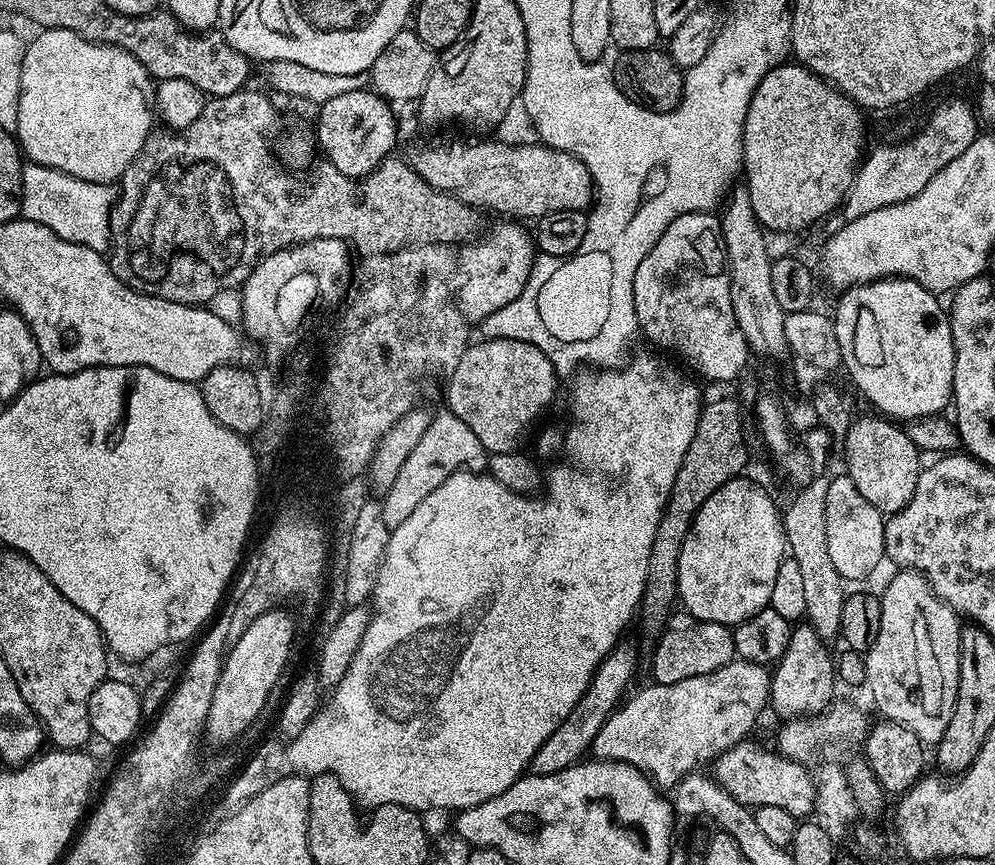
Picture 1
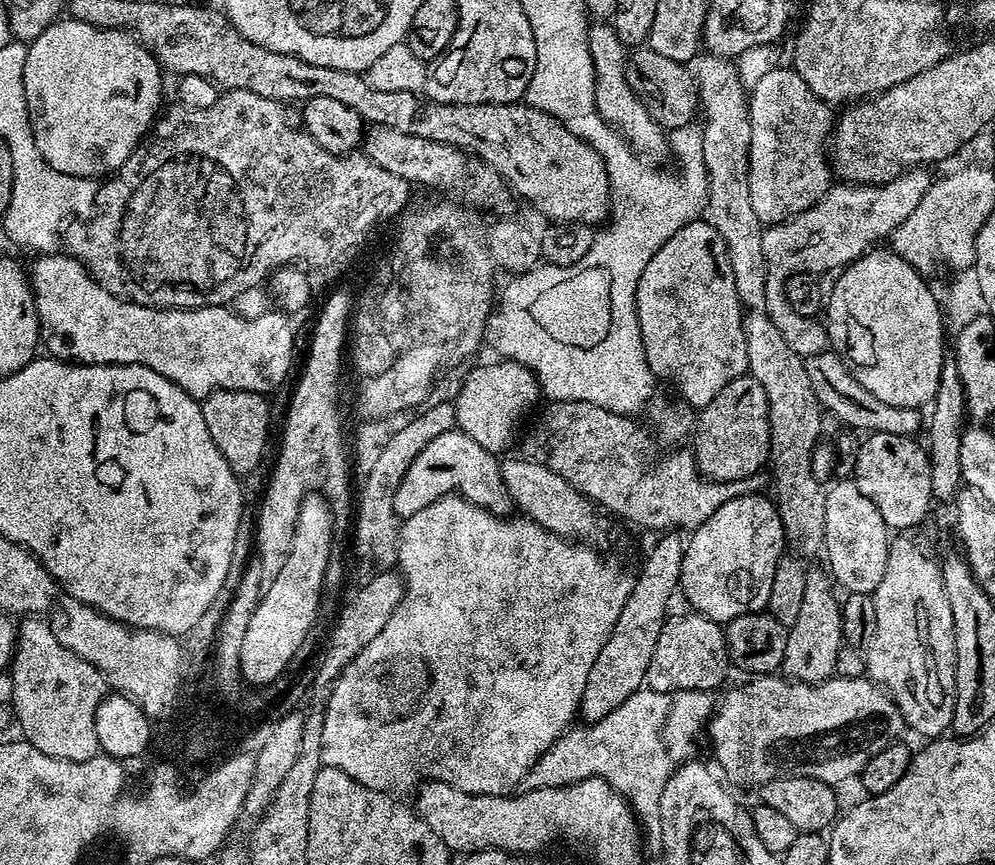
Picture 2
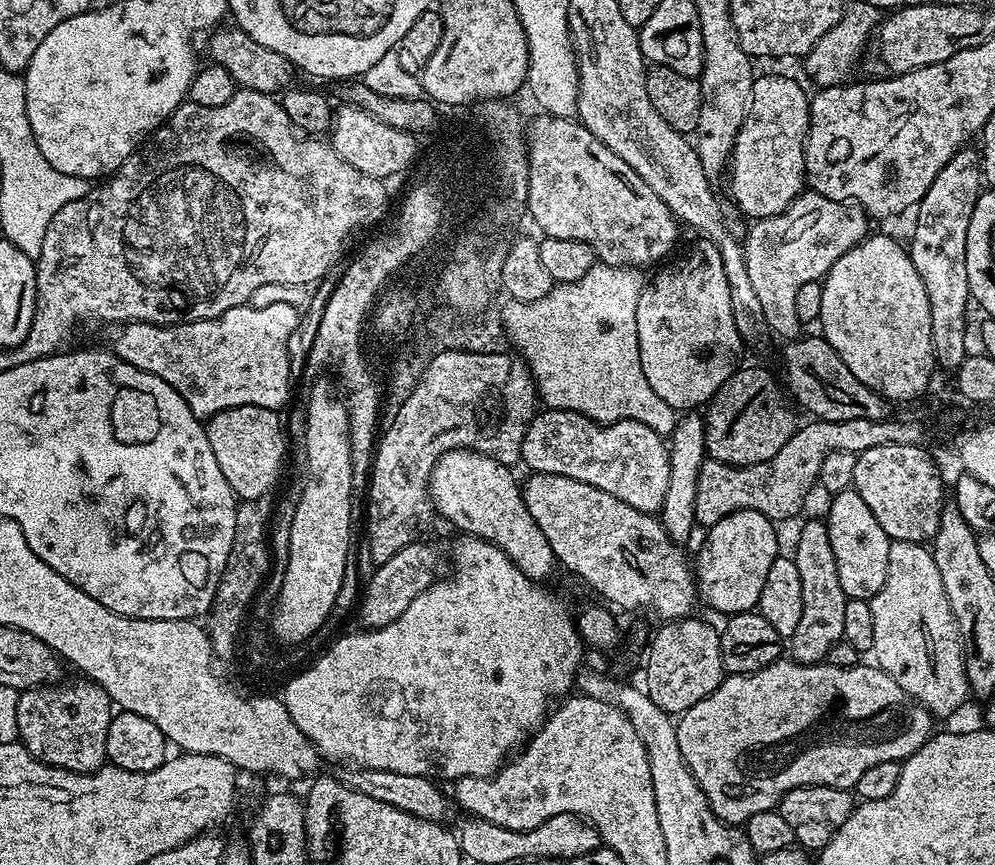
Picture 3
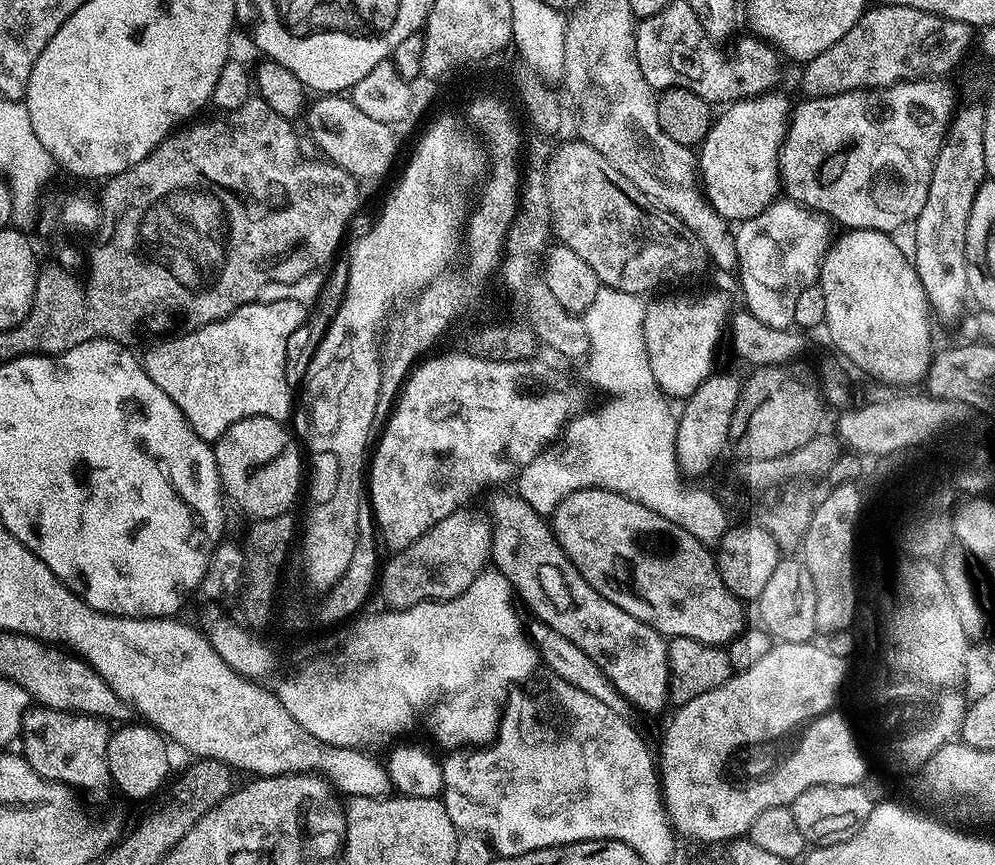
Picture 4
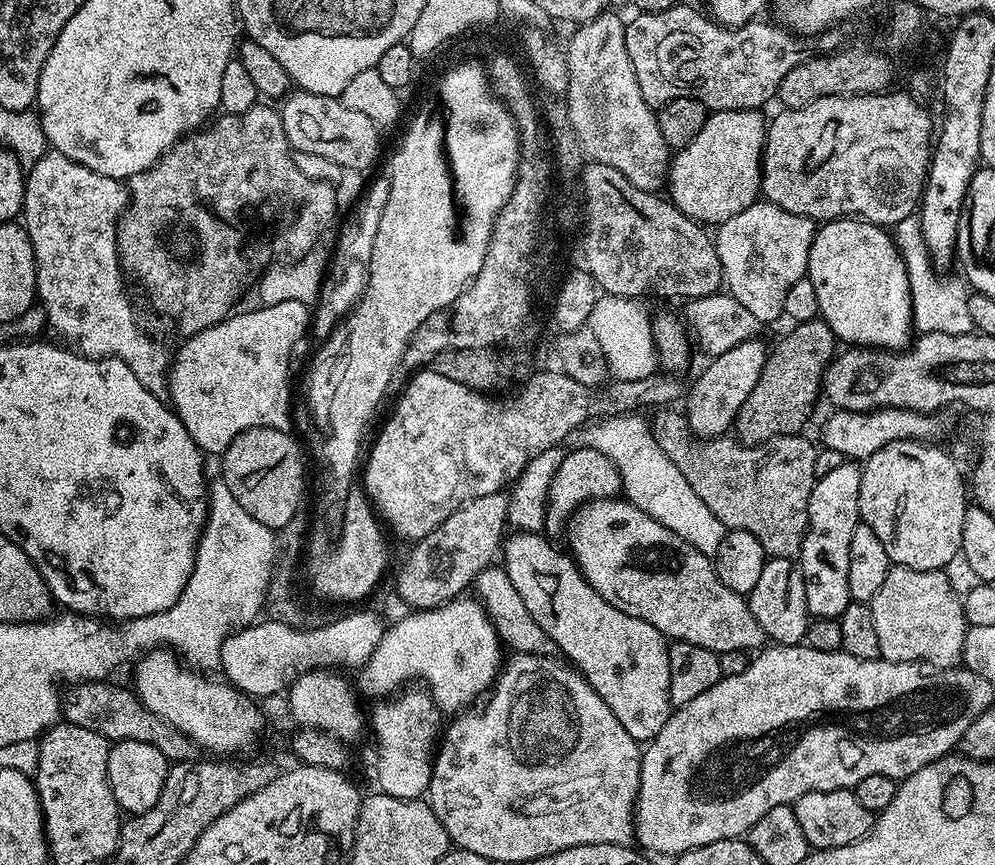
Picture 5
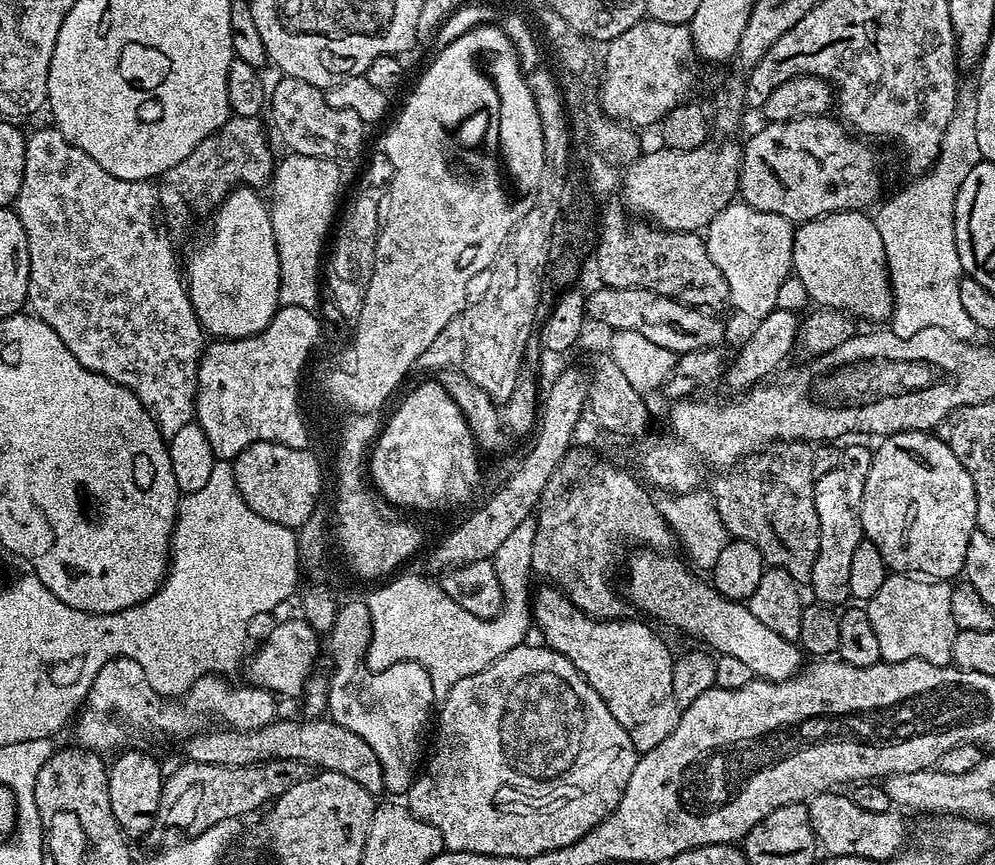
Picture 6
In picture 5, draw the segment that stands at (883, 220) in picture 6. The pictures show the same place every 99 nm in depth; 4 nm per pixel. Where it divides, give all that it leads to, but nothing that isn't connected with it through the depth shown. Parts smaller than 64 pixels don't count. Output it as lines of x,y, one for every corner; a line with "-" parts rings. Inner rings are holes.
914,216
903,219
902,222
893,227
892,237
896,244
896,248
900,252
900,256
903,258
904,265
907,268
907,278
910,282
911,290
913,327
922,334
925,332
964,334
973,331
973,319
970,315
968,300
970,295
969,291
961,277
958,277
958,279
948,276
952,274
940,273
933,267
932,260
929,258
928,247
925,246
924,239
922,238
919,219

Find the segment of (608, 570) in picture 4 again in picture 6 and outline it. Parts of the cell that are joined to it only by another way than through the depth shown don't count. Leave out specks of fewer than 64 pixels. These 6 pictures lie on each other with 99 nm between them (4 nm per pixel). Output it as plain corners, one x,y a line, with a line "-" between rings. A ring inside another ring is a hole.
636,550
629,558
628,588
632,591
632,604
638,611
645,612
646,615
653,616
654,619
661,620
662,623
669,624
696,640
701,640
704,643
701,645
707,646
713,653
738,658
746,666
750,666
753,677
762,680
790,680
801,671
802,649
797,641
782,638
782,634
774,634
774,630
768,629
763,622
758,622
747,603
718,594
718,590
712,587
707,579
699,580
695,576
697,573
683,559
668,559
672,558
651,550

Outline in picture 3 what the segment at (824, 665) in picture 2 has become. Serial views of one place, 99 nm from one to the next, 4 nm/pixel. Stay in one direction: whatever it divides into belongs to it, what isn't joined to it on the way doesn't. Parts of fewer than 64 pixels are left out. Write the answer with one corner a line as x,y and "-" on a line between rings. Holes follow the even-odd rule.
809,519
796,540
794,559
798,578
802,578
802,618
790,638
791,659
798,664
818,664
842,640
842,621
846,618
846,584
840,581
842,570
836,565
837,549
832,549
832,536
823,519

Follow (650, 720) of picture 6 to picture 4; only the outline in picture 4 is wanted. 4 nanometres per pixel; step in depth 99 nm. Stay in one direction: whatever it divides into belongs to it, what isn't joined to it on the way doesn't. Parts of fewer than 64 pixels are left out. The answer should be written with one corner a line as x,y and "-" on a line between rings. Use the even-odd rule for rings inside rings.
509,494
509,496
496,496
492,500
492,555
491,563
495,571
506,577
512,585
515,595
536,615
535,619
541,624
550,626
562,634
586,658
590,658
606,674
606,678
621,694
633,709
641,708
644,712
656,712
668,699
668,640
661,636
650,626
638,622
638,618
630,618
626,610
618,610
614,602
606,602
586,578
570,562
556,535
552,532
549,521
541,513
536,512
521,496

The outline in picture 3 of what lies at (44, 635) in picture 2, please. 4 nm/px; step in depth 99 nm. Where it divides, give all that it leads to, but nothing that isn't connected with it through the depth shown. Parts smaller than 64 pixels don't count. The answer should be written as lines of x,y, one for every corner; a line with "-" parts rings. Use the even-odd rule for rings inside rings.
76,678
73,684
57,682
42,688
29,688
20,692
18,698
18,734
19,743
34,758
44,764
49,764
62,770
71,772
96,772
105,767
108,755
106,754
106,734
110,730
110,722
114,715
112,700
93,680

